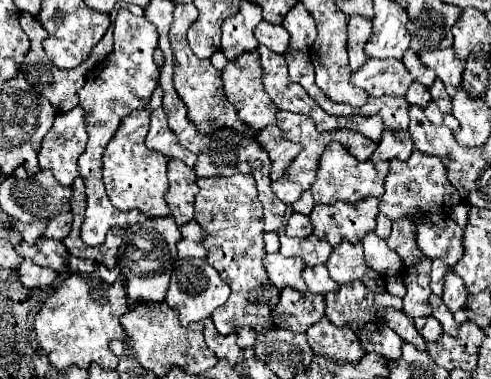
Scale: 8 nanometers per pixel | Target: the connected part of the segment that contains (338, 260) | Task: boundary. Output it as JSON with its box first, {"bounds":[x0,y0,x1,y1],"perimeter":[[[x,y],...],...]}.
{"bounds":[326,241,386,293],"perimeter":[[[348,241],[340,243],[336,249],[332,249],[332,255],[326,261],[326,267],[330,271],[330,277],[338,285],[360,281],[374,293],[382,293],[386,289],[384,279],[366,265],[362,243],[356,243],[356,245]]]}

